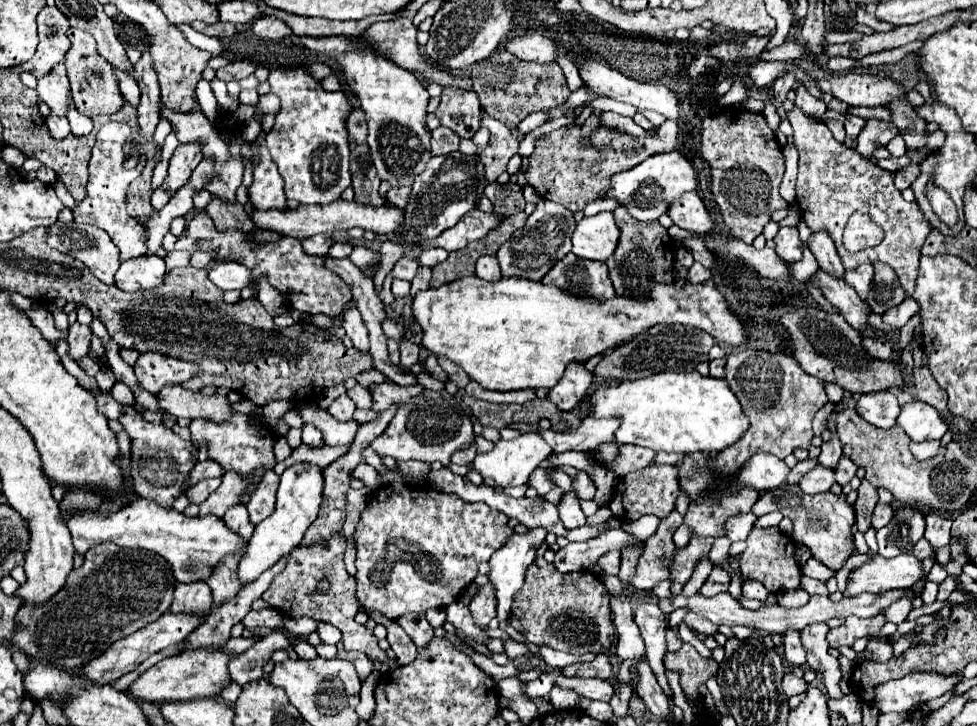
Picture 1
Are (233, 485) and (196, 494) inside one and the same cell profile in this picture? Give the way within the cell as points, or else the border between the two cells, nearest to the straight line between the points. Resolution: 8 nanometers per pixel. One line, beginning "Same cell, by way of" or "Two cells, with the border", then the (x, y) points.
Two cells, with the border (199, 505), (202, 504), (211, 495), (211, 492), (217, 490), (217, 488), (221, 485), (222, 478)

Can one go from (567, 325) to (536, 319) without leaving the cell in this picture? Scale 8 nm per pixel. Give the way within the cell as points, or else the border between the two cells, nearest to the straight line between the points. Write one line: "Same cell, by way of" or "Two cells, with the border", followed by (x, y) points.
Same cell, by way of (552, 326)

